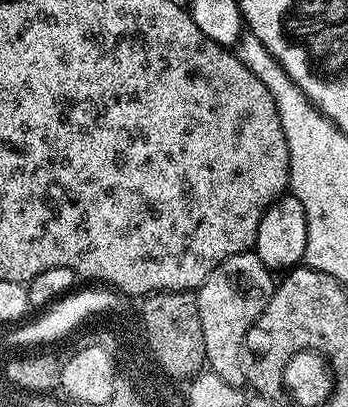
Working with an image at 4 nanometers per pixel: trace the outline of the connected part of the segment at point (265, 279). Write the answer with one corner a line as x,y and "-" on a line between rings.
256,251
240,252
229,256
196,289
199,306
199,322
203,322
203,343
207,350
208,368
223,382
244,389
245,339
251,326
263,314
275,287
275,276
271,269
257,256

